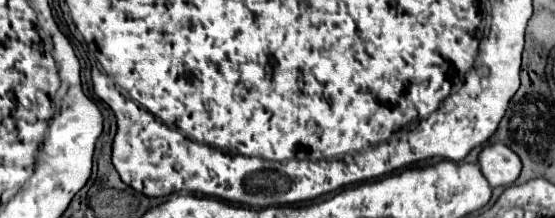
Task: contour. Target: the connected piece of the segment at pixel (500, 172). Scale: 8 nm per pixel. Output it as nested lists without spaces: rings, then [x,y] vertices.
[[[502,143],[486,145],[478,155],[478,165],[490,187],[512,185],[522,169],[520,159],[512,153],[512,149]]]

